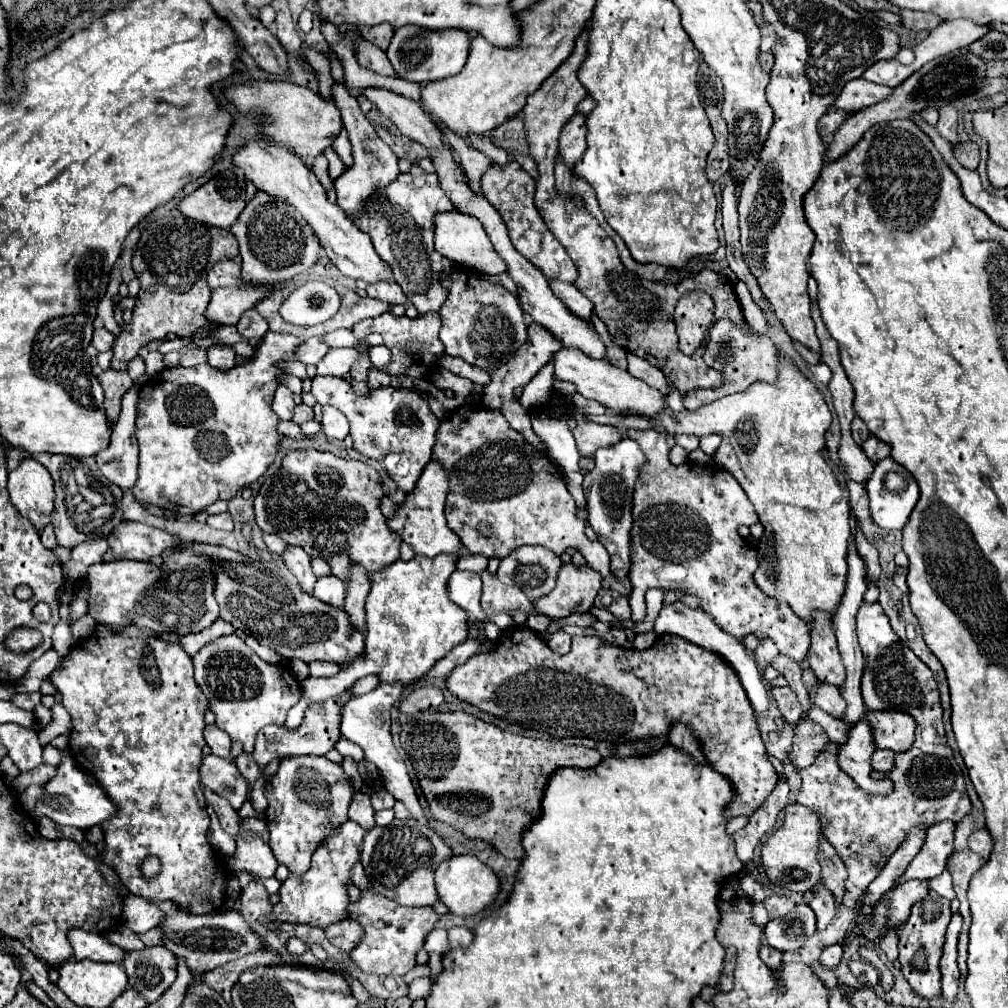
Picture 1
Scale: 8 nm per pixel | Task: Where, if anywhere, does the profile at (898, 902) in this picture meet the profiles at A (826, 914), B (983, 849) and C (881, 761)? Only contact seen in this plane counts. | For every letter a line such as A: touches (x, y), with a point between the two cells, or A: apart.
A: apart
B: apart
C: apart

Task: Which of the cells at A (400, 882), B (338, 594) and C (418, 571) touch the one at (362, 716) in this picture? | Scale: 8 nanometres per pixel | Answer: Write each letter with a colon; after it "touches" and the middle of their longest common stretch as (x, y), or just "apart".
A: touches (418, 819)
B: apart
C: touches (394, 683)

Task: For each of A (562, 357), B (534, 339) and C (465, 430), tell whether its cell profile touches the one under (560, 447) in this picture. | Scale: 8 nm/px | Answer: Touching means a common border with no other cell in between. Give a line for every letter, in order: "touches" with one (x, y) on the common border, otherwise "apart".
A: apart
B: touches (537, 435)
C: touches (558, 465)

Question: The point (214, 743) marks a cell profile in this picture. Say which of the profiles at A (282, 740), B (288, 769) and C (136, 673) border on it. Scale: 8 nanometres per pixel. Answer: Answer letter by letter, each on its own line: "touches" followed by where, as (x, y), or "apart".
A: apart
B: apart
C: touches (203, 734)

